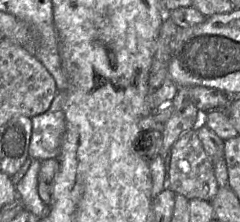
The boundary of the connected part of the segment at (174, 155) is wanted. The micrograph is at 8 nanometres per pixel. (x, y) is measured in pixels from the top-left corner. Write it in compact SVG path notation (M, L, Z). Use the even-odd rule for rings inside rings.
M196 129L183 133L170 150L168 188L188 200L211 201L218 191L213 162Z

